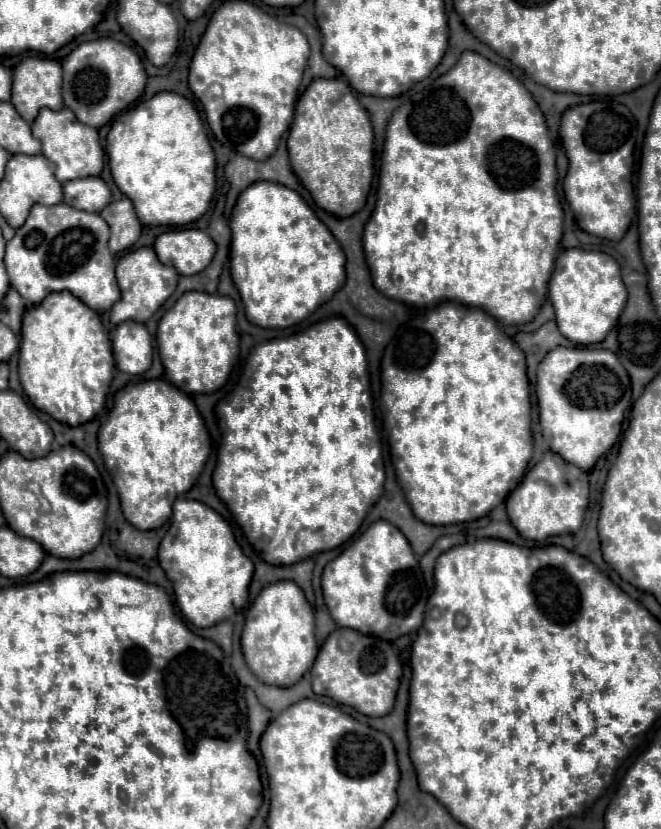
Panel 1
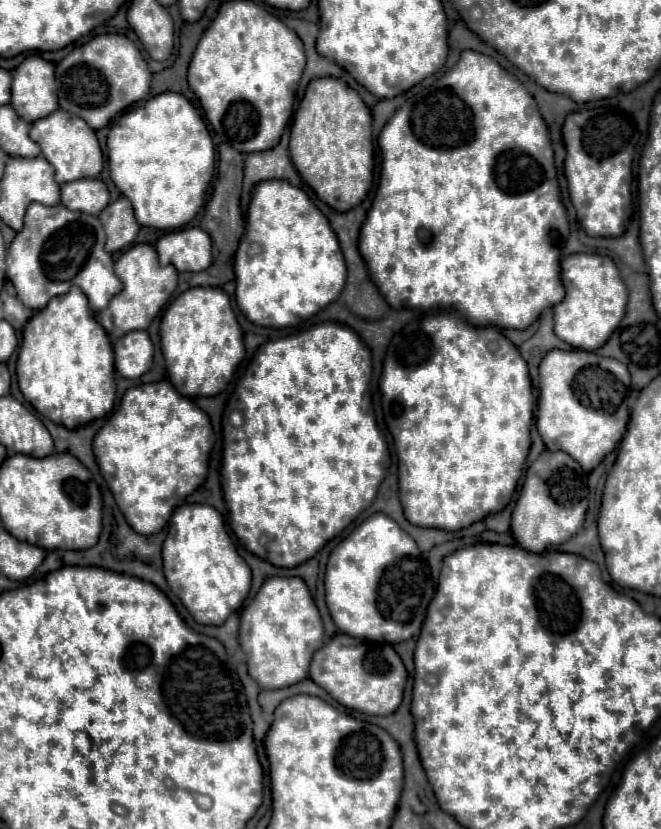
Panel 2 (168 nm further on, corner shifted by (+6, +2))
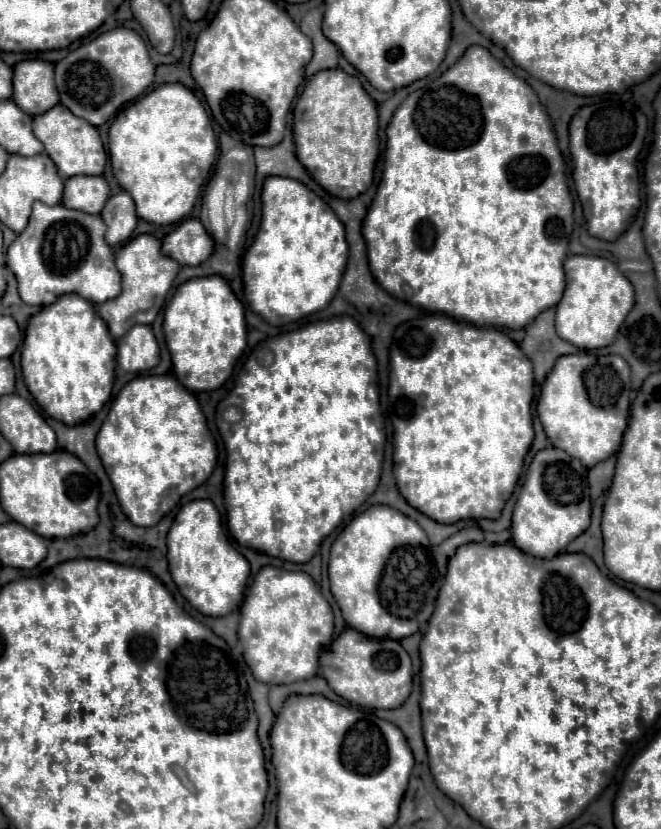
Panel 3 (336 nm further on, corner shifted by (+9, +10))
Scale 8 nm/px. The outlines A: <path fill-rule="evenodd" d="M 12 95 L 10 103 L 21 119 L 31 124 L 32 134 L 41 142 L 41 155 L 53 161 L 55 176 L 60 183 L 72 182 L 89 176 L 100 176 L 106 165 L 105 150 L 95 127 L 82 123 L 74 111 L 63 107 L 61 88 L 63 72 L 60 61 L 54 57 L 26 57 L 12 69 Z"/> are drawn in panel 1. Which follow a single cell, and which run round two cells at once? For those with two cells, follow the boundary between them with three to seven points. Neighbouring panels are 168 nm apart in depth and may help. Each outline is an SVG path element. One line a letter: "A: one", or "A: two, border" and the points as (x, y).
A: two, border (63, 107), (57, 110), (43, 107), (31, 124)

